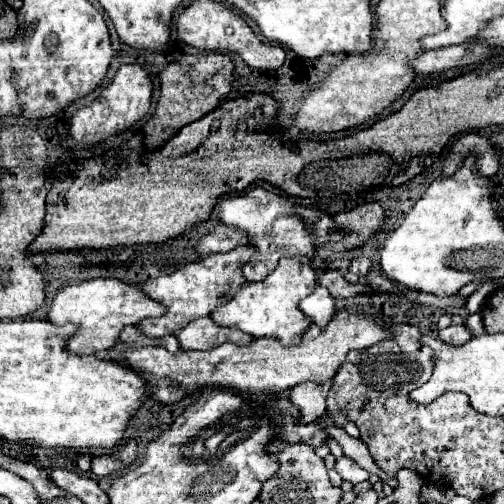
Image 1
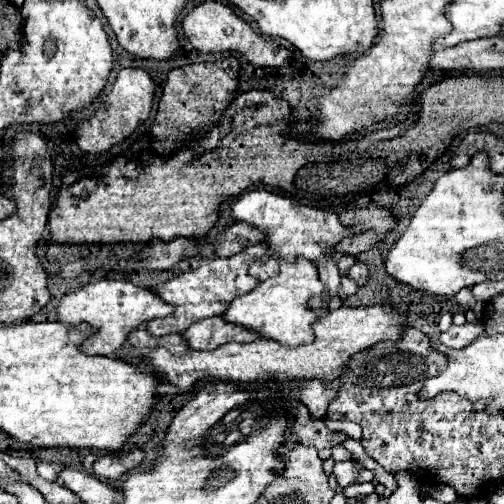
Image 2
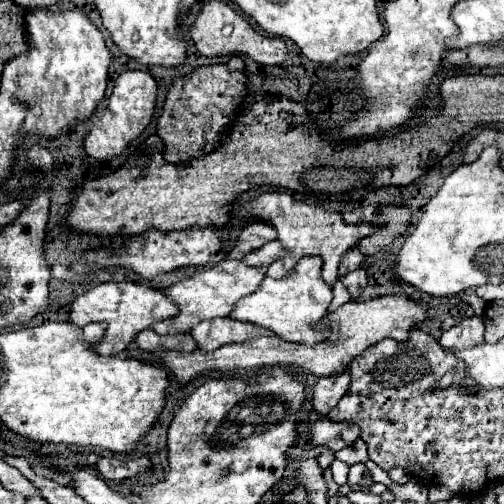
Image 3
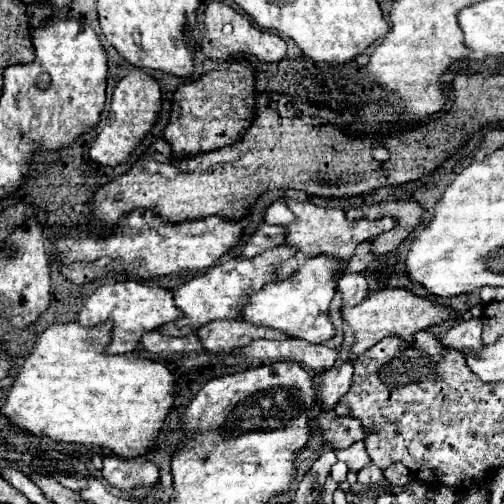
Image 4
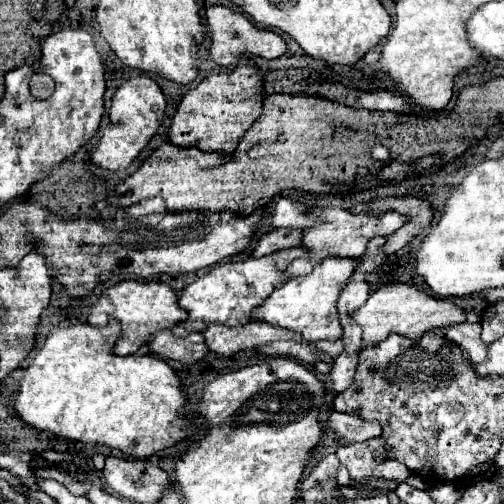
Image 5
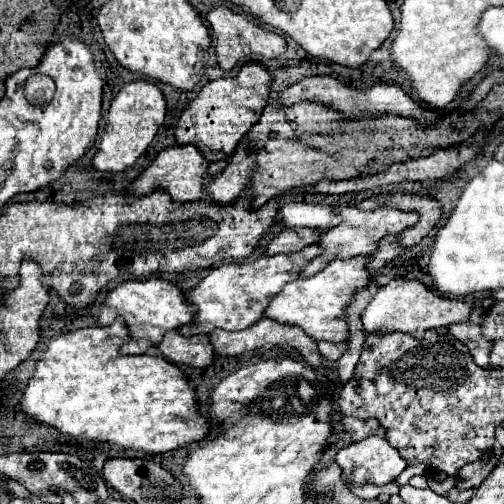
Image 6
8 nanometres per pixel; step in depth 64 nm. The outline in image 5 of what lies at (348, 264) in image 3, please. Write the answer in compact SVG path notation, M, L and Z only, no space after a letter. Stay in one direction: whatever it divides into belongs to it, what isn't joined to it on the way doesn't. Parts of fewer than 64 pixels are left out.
M372 238L368 242L368 248L366 252L360 256L360 264L356 266L354 270L354 278L362 278L362 274L366 272L372 272L378 264L382 264L382 260L386 258L382 252L380 252L380 246L384 244L384 238Z

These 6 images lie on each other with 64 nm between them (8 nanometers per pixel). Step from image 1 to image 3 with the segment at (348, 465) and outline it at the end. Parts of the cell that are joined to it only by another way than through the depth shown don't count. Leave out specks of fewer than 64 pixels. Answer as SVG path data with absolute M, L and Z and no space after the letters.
M332 462L332 476L334 476L334 482L344 486L348 482L348 464L344 462Z

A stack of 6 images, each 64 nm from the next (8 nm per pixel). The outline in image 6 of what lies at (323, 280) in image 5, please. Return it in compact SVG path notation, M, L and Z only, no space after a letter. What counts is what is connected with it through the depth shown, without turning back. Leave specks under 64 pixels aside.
M356 256L350 260L332 260L318 274L288 282L282 288L282 292L278 292L272 298L264 316L280 324L300 326L306 332L306 336L310 336L316 342L348 340L348 324L344 324L344 304L348 304L348 296L352 296L352 290L370 284L370 274L366 270L366 264L368 264L368 256Z

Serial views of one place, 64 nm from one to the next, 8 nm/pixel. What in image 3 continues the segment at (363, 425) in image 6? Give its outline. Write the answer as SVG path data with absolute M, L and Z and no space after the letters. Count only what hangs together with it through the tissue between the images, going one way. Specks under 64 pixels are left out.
M320 418L314 422L314 430L310 432L310 436L312 436L310 438L312 446L340 450L340 448L354 444L354 440L360 436L360 428L356 428L352 424L344 424L344 422L334 424L332 420Z

